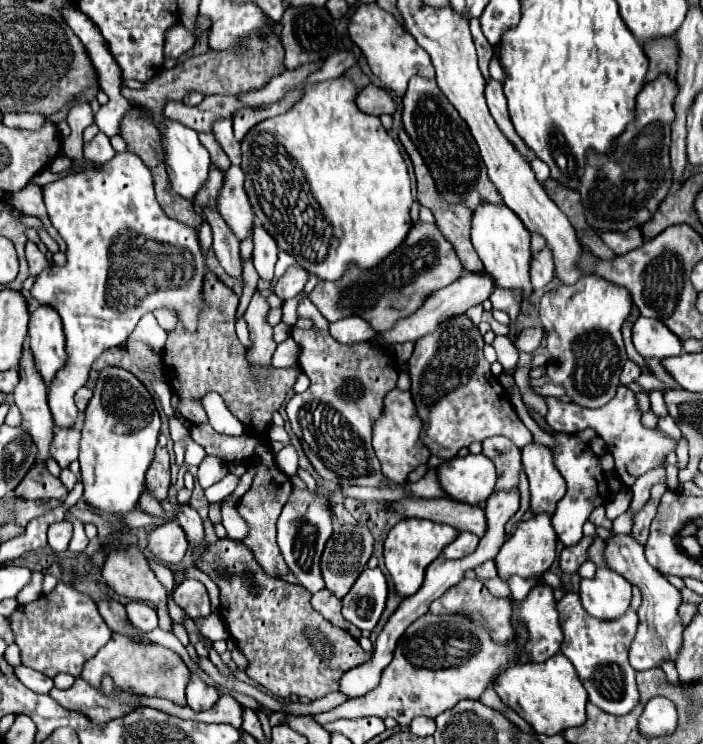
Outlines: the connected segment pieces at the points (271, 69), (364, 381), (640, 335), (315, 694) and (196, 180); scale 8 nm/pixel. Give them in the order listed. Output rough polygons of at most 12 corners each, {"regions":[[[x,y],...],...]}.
{"regions":[[[271,31],[245,59],[207,51],[159,71],[131,105],[159,117],[191,91],[241,95],[285,71]],[[293,329],[311,387],[287,417],[321,479],[447,497],[397,485],[371,445],[393,357]],[[639,317],[633,345],[645,359],[681,353],[681,339],[661,321]],[[241,541],[197,567],[219,615],[275,697],[321,699],[371,661],[311,607],[255,565]],[[169,123],[163,135],[171,187],[193,201],[209,177],[197,131]]]}

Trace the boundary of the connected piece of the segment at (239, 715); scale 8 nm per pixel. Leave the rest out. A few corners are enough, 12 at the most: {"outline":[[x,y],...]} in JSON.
{"outline":[[231,697],[201,713],[177,707],[173,715],[203,723],[229,723],[241,727],[243,707]]}

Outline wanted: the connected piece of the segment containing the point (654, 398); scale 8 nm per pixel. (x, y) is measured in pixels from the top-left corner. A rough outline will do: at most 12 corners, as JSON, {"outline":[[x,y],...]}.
{"outline":[[650,392],[651,410],[658,416],[667,415],[663,393]]}

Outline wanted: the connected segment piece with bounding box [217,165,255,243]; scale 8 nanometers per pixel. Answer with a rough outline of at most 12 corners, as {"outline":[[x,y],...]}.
{"outline":[[237,165],[225,173],[217,209],[243,243],[253,209]]}

